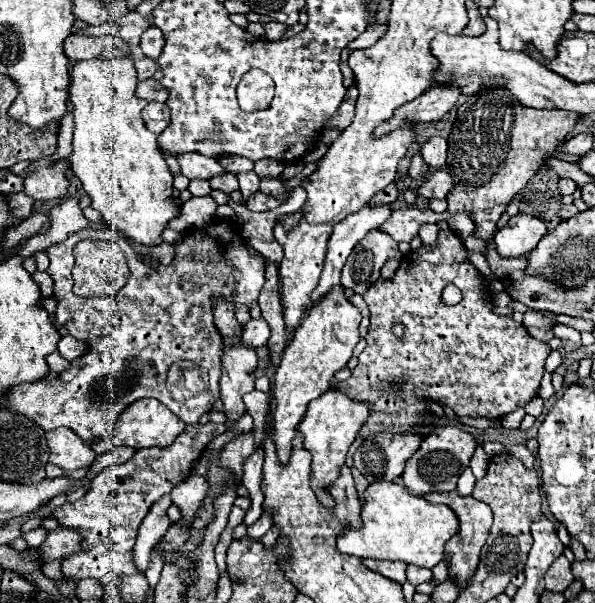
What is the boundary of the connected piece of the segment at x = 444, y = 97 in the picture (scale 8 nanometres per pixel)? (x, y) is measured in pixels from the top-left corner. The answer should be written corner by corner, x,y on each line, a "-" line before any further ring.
434,84
422,96
404,104
402,108
398,108
388,122
380,124
380,128
376,128
376,136
382,136
382,134
394,130
400,124
412,122
414,126
418,126
418,124
424,124
424,122
440,120
456,104
458,98
460,98
460,90
456,86

